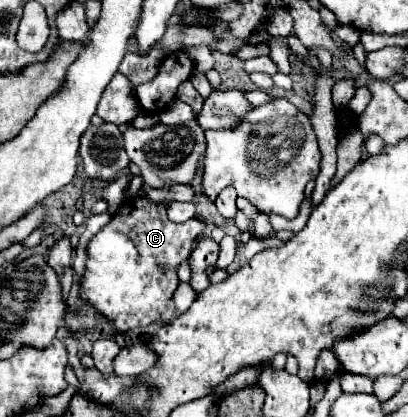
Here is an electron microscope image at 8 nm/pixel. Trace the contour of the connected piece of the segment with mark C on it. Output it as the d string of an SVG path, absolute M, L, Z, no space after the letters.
M128 197L124 205L112 215L112 221L96 233L86 247L86 269L80 283L80 299L90 303L100 315L104 315L114 333L126 333L134 327L150 325L150 323L168 323L174 317L174 301L172 295L178 287L176 267L190 257L194 241L204 233L204 223L198 219L190 219L186 223L172 223L166 217L166 205L154 205L144 197Z

